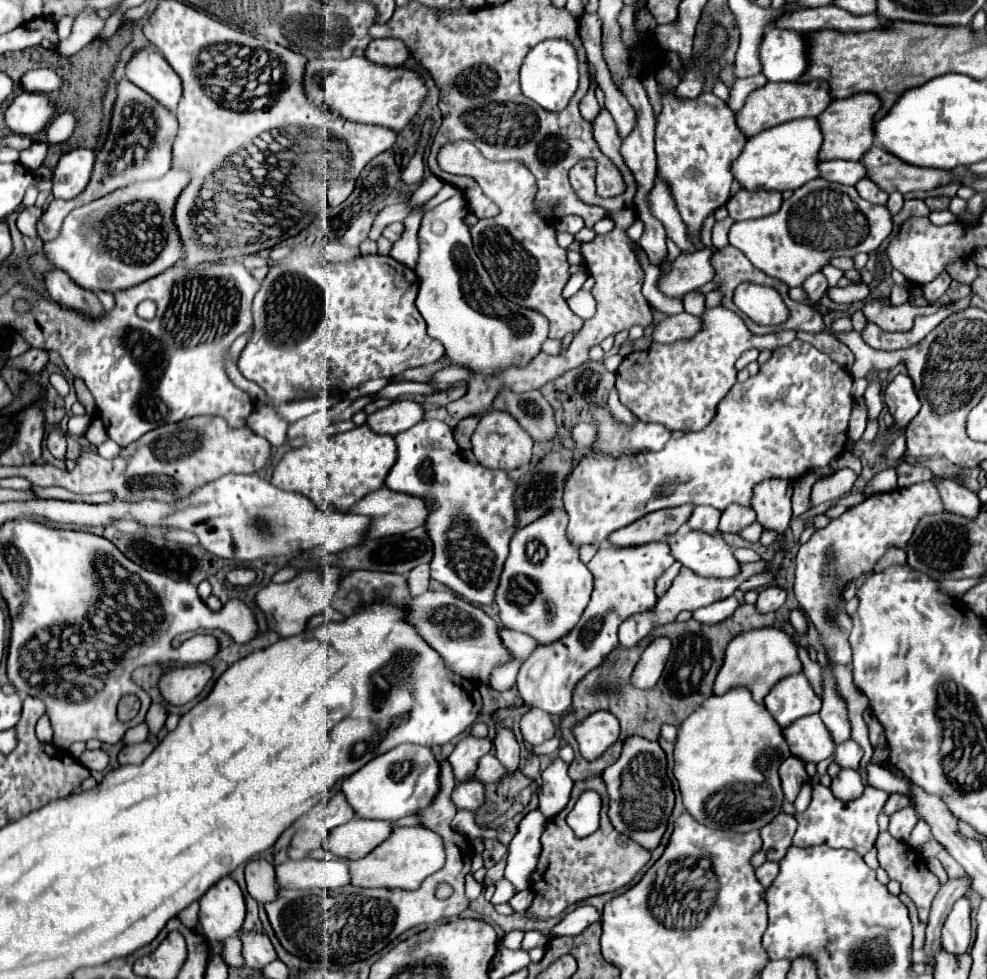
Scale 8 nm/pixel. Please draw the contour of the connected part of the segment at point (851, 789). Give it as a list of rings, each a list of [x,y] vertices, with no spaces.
[[[842,769],[830,783],[830,789],[834,793],[836,799],[840,801],[850,801],[854,797],[860,797],[862,795],[862,779],[860,779],[860,773],[854,771],[854,769]]]

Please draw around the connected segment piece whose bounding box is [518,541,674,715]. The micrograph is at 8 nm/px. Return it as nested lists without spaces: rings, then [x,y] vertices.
[[[664,541],[636,545],[636,547],[616,547],[604,543],[594,559],[588,563],[594,575],[592,599],[578,621],[578,625],[548,647],[538,647],[518,671],[518,691],[528,707],[538,707],[550,715],[564,715],[572,709],[572,693],[576,683],[618,645],[618,627],[632,613],[648,611],[656,603],[654,583],[656,579],[674,563],[670,549]]]

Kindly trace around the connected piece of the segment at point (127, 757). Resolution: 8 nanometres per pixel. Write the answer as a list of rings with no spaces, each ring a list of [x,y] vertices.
[[[150,741],[124,745],[124,749],[118,753],[118,761],[120,761],[120,765],[130,765],[130,763],[140,765],[152,751],[154,751],[154,745]]]

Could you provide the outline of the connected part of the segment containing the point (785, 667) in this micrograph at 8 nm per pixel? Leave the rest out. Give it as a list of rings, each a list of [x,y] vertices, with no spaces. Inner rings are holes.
[[[776,627],[746,631],[734,637],[734,641],[730,641],[730,645],[726,647],[724,665],[716,677],[714,693],[724,695],[732,687],[746,687],[752,691],[754,701],[760,703],[778,681],[782,681],[788,675],[796,675],[800,671],[802,663],[798,659],[798,647],[790,635],[786,635]]]

